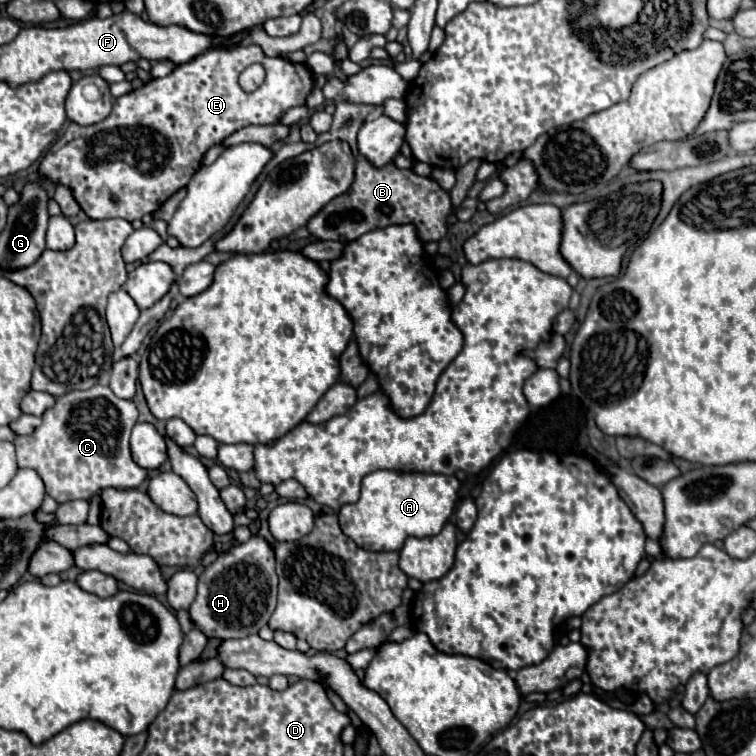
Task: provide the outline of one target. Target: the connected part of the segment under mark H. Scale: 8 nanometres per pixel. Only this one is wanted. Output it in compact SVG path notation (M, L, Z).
M252 536L248 542L220 554L218 560L217 556L216 551L211 550L202 559L203 566L210 566L200 574L198 594L188 610L190 620L208 638L226 640L258 634L276 610L278 576L274 568L274 550L264 538Z

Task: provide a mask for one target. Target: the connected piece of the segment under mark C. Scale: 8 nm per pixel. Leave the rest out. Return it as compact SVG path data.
M96 384L90 390L74 390L66 396L56 398L56 404L42 414L42 424L30 436L16 436L18 468L32 468L38 472L50 494L58 504L66 500L90 500L98 490L104 488L138 488L146 478L148 470L138 466L130 456L130 432L138 420L138 410L132 400L118 398L108 386Z

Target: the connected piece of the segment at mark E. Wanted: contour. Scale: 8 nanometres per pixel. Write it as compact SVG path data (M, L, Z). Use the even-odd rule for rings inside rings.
M246 46L246 48L236 48L236 50L210 50L210 52L202 54L202 56L196 56L192 62L186 62L186 64L176 66L168 76L164 76L164 78L154 78L154 80L150 80L148 84L144 84L142 88L132 90L132 92L128 92L128 94L116 98L116 100L114 100L114 108L112 108L112 114L110 114L106 120L102 120L102 122L98 122L98 124L92 124L92 126L70 124L68 130L66 130L66 136L62 134L62 138L56 140L56 142L52 144L52 148L48 150L48 154L44 156L44 160L42 160L42 164L40 164L40 174L42 174L44 178L50 178L50 180L54 180L54 182L60 182L60 184L70 186L70 190L72 190L74 198L78 200L78 204L82 206L82 210L84 210L90 218L94 218L94 220L104 220L104 218L124 218L124 220L128 220L128 222L140 220L144 214L150 214L150 212L158 210L172 194L176 194L180 188L184 188L184 186L190 182L190 178L194 176L194 172L200 168L202 156L206 154L208 148L212 148L214 144L220 144L228 134L232 134L232 132L236 132L236 130L240 130L240 128L244 128L244 126L250 126L250 124L276 124L284 110L294 108L294 106L304 106L306 96L312 92L312 88L314 88L314 80L312 80L312 72L310 72L308 66L304 66L304 64L292 64L290 60L280 58L280 56L278 56L278 58L268 58L268 56L262 54L262 48L260 48L260 46ZM254 62L260 62L260 64L264 66L264 70L266 70L266 80L262 82L260 88L256 88L254 92L248 94L248 92L244 92L244 90L240 88L238 76L240 76L240 72L242 72L244 68L248 68L248 66L254 64ZM112 196L118 198L116 204L112 202Z

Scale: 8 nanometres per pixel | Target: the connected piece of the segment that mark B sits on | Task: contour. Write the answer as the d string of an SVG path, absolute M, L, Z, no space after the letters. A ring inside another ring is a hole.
M358 156L354 182L348 188L348 192L328 202L308 222L308 230L312 234L316 232L316 238L320 240L350 242L374 228L414 222L420 240L432 242L440 240L448 232L448 216L452 212L454 206L450 194L444 188L440 188L436 180L416 176L412 170L398 170L394 164L386 164L384 168L374 168L368 164L368 160Z

